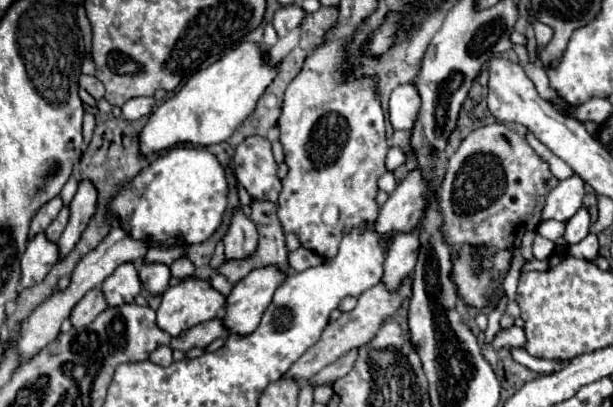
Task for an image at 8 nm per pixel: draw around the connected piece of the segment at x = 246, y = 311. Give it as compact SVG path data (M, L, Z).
M277 265L253 269L227 295L227 313L223 317L225 327L233 333L251 333L259 325L275 289L285 277L287 273Z

